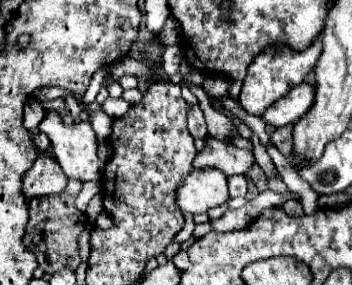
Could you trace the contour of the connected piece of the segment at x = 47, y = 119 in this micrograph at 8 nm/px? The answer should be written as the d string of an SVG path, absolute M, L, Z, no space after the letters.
M46 110L44 120L40 122L40 132L46 132L52 144L52 152L56 156L56 162L60 164L62 172L68 178L88 182L88 180L100 180L102 178L102 162L96 156L96 134L90 126L90 122L72 122L64 124L62 116L56 110Z

